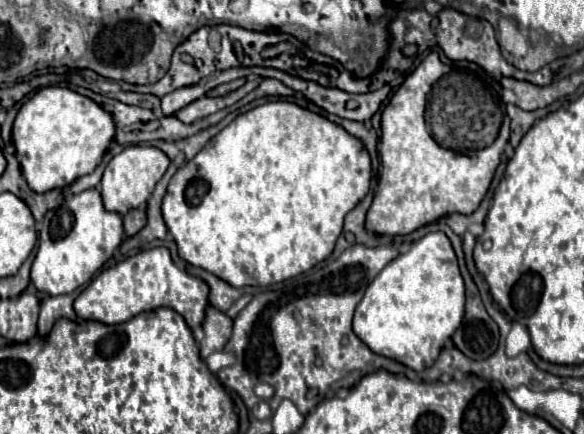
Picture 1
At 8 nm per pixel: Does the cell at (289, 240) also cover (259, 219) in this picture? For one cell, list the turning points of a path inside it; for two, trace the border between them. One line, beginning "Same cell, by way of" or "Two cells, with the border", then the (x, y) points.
Same cell, by way of (283, 220)

